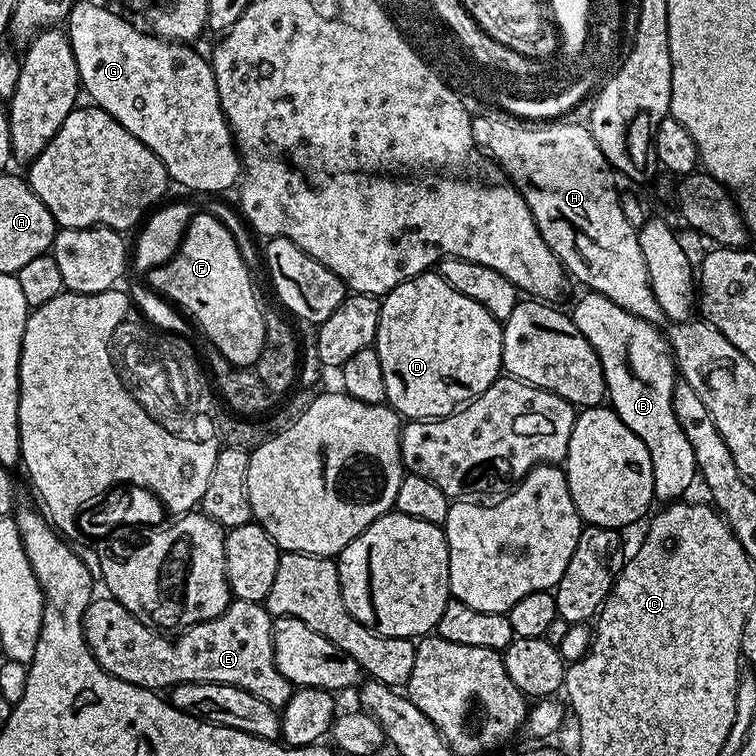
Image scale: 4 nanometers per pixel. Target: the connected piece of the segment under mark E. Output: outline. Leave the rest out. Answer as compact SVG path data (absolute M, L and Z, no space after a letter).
M93 598L84 611L84 637L94 658L114 678L122 678L122 682L130 682L139 688L168 690L173 684L229 684L242 690L250 690L254 698L262 698L262 702L270 702L277 710L284 709L287 700L293 694L294 686L286 678L282 678L282 670L274 662L274 642L272 641L271 612L263 603L255 604L245 600L233 599L228 609L218 618L210 618L206 622L198 622L194 626L183 629L171 640L171 635L161 634L157 629L143 624L136 616L131 616L117 600L111 598Z

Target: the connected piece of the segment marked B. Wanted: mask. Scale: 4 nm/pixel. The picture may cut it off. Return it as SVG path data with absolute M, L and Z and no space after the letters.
M591 290L582 294L570 315L598 354L609 405L650 450L653 497L664 504L679 501L697 481L698 473L694 448L674 414L673 390L678 370L667 337L657 325L622 310L605 295Z

